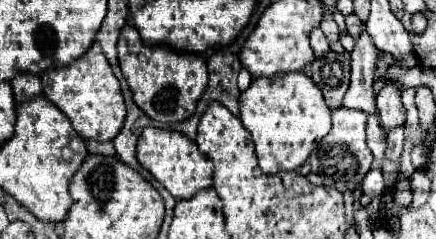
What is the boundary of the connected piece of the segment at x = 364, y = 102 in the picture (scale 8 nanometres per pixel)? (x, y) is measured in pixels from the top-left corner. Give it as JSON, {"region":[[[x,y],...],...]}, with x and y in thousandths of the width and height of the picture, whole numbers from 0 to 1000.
{"region":[[[830,100],[830,142],[817,167],[817,192],[803,226],[807,259],[807,335],[803,368],[789,402],[789,444],[830,460],[839,477],[862,477],[862,385],[853,377],[858,351],[858,285],[867,259],[867,201],[858,192],[849,142],[839,134],[839,100]]]}

